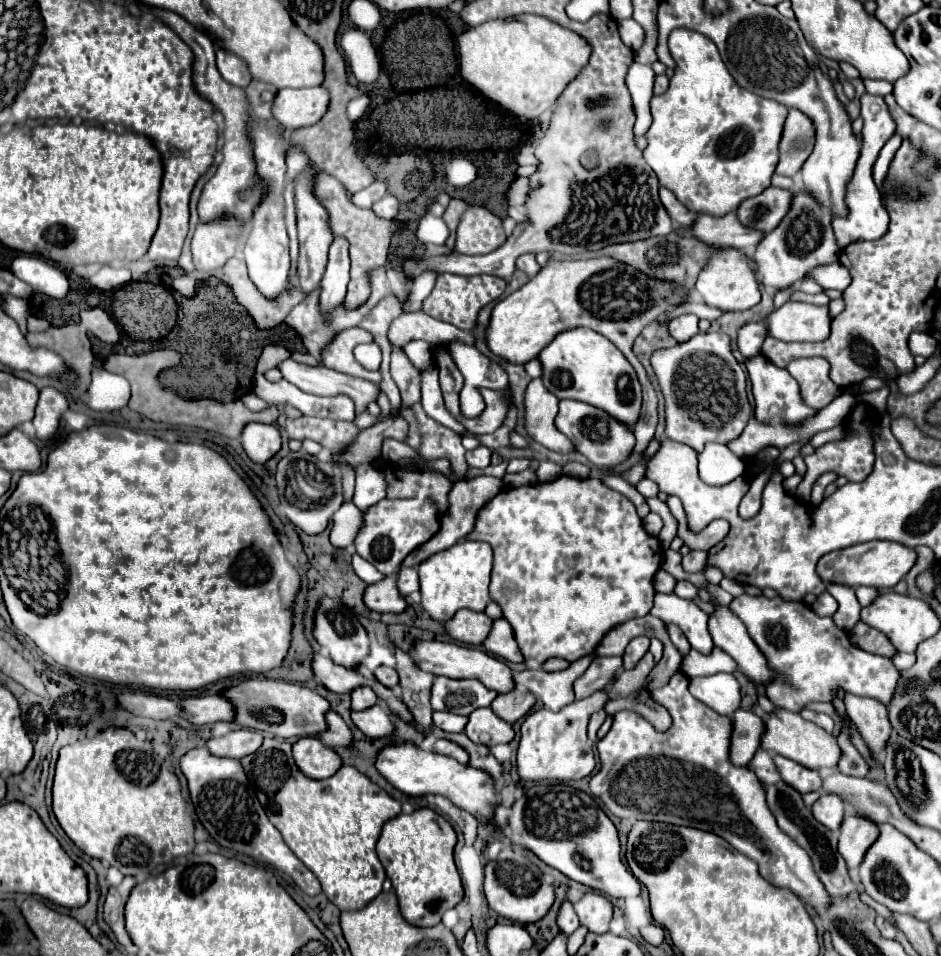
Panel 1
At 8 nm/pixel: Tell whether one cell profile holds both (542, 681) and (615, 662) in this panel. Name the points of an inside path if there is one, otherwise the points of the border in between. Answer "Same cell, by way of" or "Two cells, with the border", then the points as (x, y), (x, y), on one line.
Two cells, with the border (575, 701), (574, 682), (584, 675), (584, 672), (590, 667), (592, 660), (597, 655)

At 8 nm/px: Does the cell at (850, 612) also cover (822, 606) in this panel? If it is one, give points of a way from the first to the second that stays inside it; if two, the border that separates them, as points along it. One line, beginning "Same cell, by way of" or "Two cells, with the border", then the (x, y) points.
Two cells, with the border (827, 591), (838, 601), (838, 609), (832, 617)

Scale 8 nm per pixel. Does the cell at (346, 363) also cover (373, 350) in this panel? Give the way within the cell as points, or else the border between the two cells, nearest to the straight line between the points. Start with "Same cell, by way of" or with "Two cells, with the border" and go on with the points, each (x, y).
Two cells, with the border (373, 341), (356, 346), (353, 353), (356, 360), (366, 370), (379, 371)

